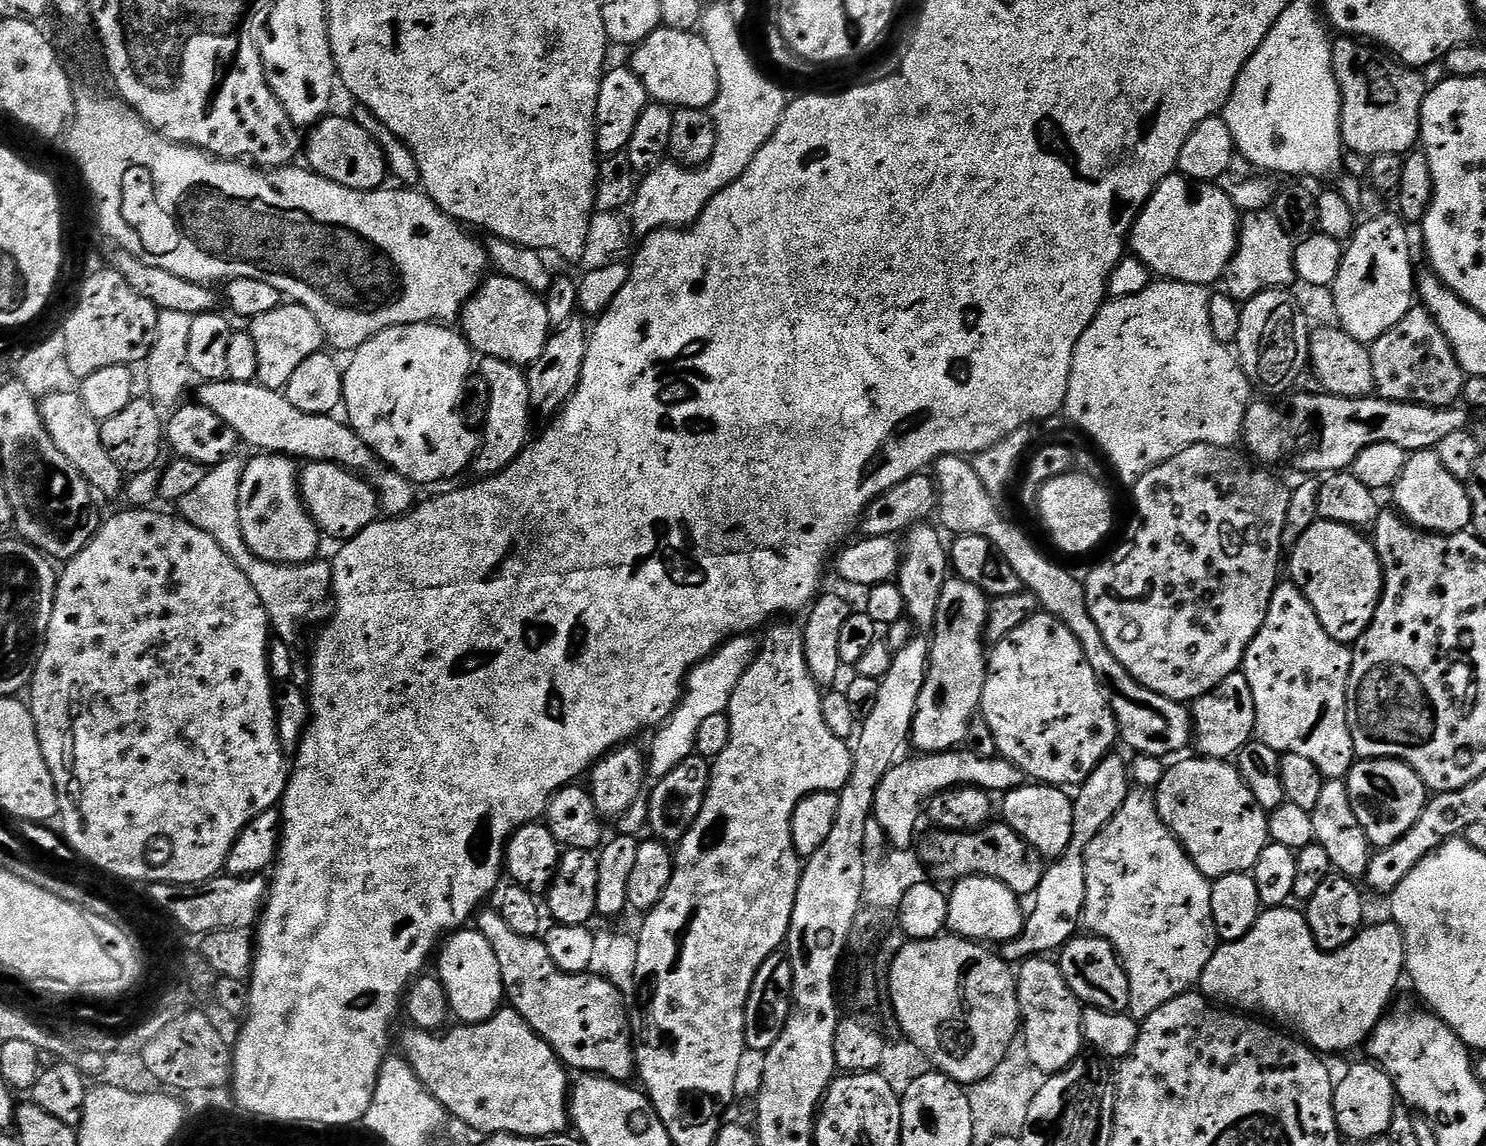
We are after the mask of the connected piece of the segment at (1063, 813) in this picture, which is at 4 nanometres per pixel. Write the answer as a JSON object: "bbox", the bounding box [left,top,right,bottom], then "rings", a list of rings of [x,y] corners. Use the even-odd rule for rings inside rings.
{"bbox":[1003,782,1074,862],"rings":[[[1025,782],[1013,792],[1003,793],[1004,816],[1003,823],[1010,825],[1045,861],[1053,862],[1070,845],[1071,830],[1074,827],[1073,797],[1064,793],[1063,787],[1042,784],[1039,782]]]}

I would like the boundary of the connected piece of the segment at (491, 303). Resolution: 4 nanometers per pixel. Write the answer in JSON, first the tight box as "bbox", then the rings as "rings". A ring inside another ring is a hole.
{"bbox":[460,274,554,366],"rings":[[[499,274],[489,275],[485,279],[479,290],[468,300],[460,320],[464,322],[462,335],[473,353],[505,360],[517,366],[531,366],[538,362],[538,358],[542,358],[554,328],[547,316],[545,297],[541,293],[522,286],[522,282],[514,282],[514,278]]]}

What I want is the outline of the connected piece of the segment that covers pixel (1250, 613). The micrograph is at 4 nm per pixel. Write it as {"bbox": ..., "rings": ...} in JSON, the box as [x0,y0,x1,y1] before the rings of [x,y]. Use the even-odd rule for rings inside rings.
{"bbox":[1083,444,1290,705],"rings":[[[1191,444],[1183,448],[1174,458],[1154,466],[1131,489],[1136,499],[1136,533],[1109,560],[1104,560],[1083,581],[1086,602],[1090,606],[1090,618],[1094,618],[1098,630],[1102,630],[1102,638],[1106,638],[1106,646],[1110,646],[1110,654],[1126,666],[1126,670],[1146,690],[1154,690],[1154,694],[1162,694],[1162,698],[1170,698],[1174,702],[1187,705],[1214,690],[1230,674],[1241,671],[1244,655],[1258,630],[1262,630],[1262,622],[1266,622],[1266,610],[1270,606],[1270,598],[1274,594],[1280,576],[1280,552],[1285,551],[1282,542],[1282,526],[1286,526],[1286,509],[1290,507],[1290,488],[1276,476],[1267,472],[1263,463],[1257,462],[1247,451],[1239,447],[1223,448],[1213,444]]]}

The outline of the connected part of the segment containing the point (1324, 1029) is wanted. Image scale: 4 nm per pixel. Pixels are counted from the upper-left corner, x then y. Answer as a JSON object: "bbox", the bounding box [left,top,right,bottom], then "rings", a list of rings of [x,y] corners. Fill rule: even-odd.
{"bbox":[1199,906,1406,1053],"rings":[[[1292,906],[1264,908],[1250,934],[1217,947],[1210,962],[1206,962],[1206,970],[1202,970],[1199,991],[1209,1000],[1229,1009],[1275,1022],[1317,1053],[1348,1052],[1360,1043],[1361,1047],[1371,1037],[1380,1019],[1389,1011],[1397,995],[1400,976],[1402,980],[1406,972],[1403,931],[1395,923],[1387,923],[1377,928],[1365,927],[1346,947],[1339,948],[1337,952],[1324,952],[1314,942],[1308,917],[1303,911],[1295,912]]]}

